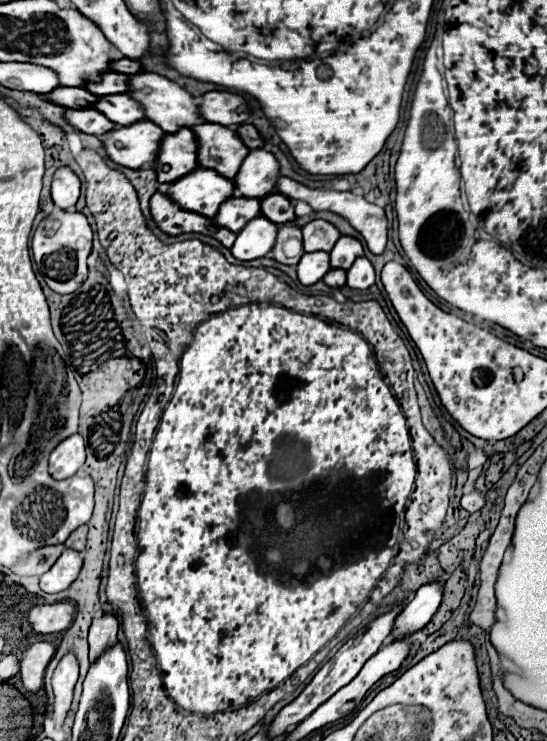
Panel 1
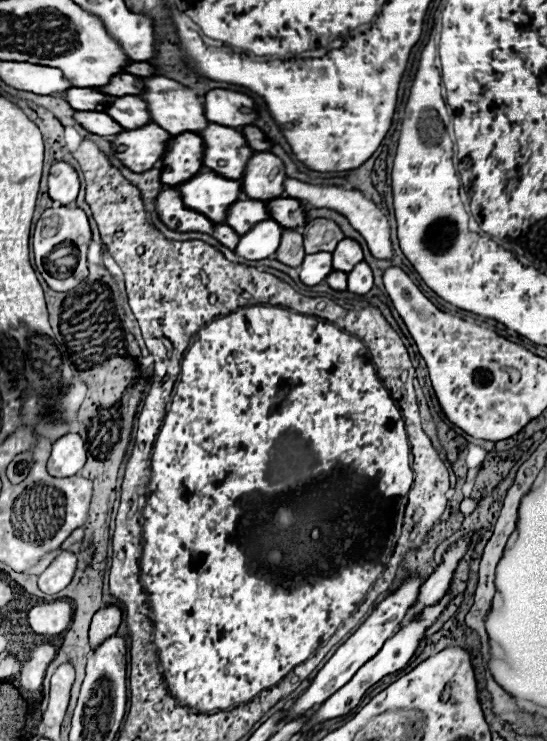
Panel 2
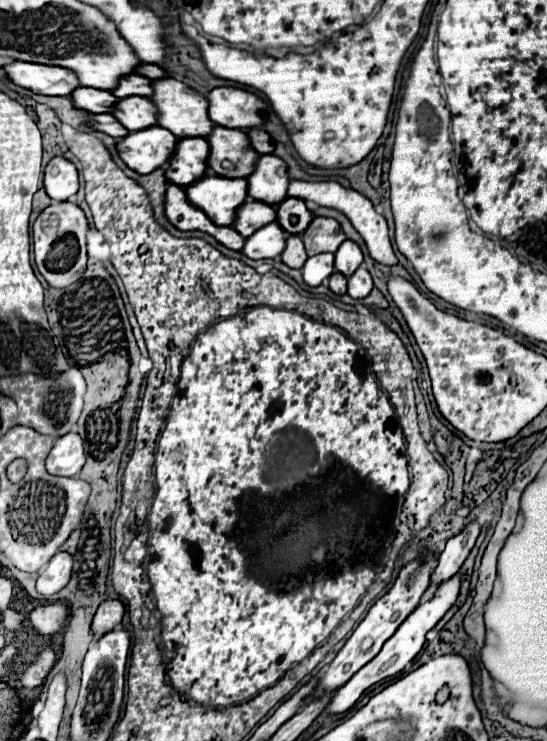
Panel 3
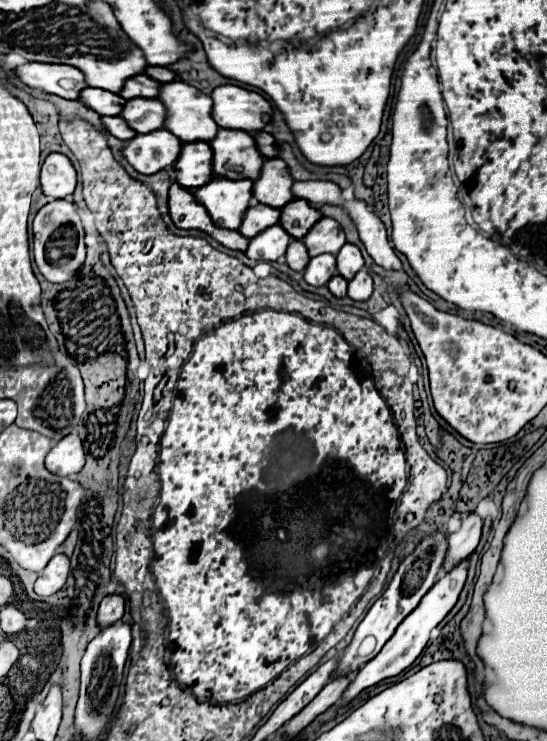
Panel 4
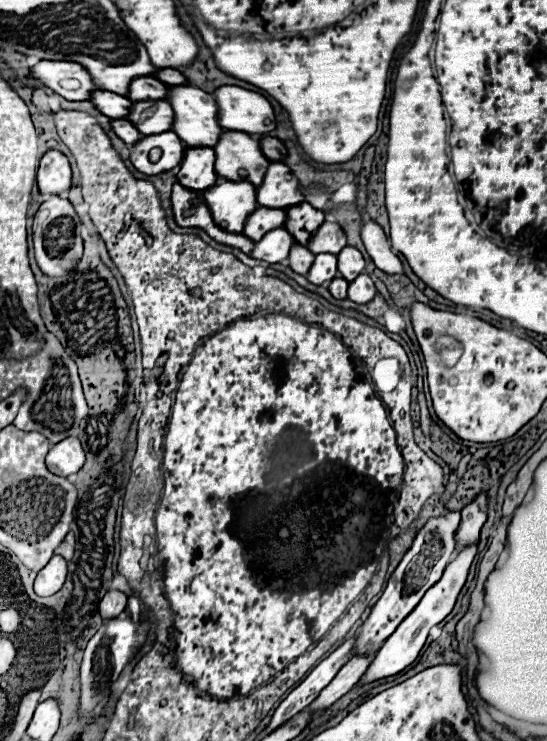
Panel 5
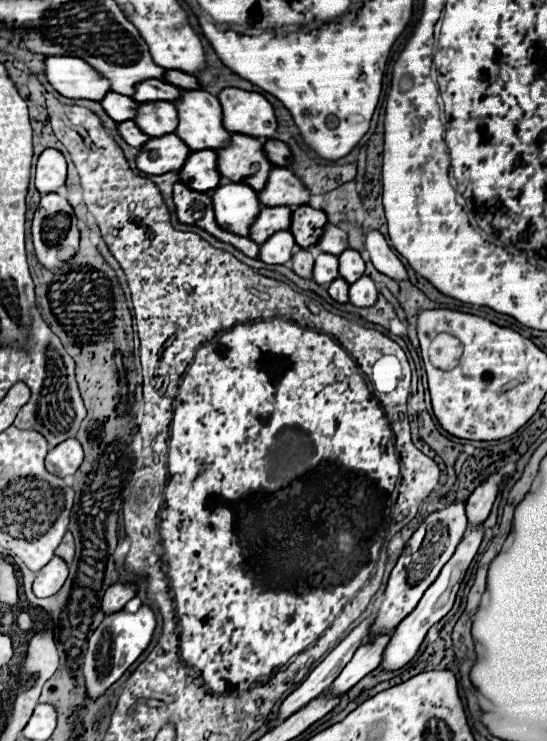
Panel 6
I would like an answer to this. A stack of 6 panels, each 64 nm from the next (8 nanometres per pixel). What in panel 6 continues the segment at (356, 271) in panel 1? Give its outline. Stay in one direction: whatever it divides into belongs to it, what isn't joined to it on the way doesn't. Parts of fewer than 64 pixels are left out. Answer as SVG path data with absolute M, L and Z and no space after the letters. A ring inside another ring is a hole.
M366 274L360 276L354 284L350 284L350 302L354 306L368 306L368 304L374 304L376 302L376 296L378 296L378 290L372 282L372 278L368 278Z

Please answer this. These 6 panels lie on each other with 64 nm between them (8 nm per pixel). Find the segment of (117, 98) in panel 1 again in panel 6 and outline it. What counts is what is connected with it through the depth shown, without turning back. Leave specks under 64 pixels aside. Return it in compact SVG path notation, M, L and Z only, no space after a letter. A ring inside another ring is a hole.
M144 102L136 114L138 128L148 136L164 136L176 130L178 112L172 102Z

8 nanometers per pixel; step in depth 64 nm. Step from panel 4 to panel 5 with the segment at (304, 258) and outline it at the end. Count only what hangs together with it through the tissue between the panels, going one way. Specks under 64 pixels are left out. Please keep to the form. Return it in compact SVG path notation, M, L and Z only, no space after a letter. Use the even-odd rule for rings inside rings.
M294 244L290 248L290 254L288 254L288 260L290 260L290 268L298 274L308 274L310 266L312 266L312 260L314 260L314 254L306 248L306 246L300 246L300 244Z

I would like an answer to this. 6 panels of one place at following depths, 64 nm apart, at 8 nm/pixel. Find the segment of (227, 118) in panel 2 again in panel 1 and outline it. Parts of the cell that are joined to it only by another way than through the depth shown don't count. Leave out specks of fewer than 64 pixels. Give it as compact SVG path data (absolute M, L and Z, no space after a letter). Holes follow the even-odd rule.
M208 92L198 104L198 114L204 122L220 126L238 126L244 124L250 116L248 104L244 98L228 92Z

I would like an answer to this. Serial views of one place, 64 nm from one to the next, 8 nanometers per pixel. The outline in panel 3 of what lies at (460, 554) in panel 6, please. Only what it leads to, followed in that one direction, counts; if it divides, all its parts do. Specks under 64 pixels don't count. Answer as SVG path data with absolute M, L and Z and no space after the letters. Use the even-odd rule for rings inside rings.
M456 574L452 580L444 582L438 590L436 590L436 596L432 596L432 600L426 600L422 602L406 620L404 624L400 624L400 628L396 630L396 634L384 642L384 648L378 652L378 656L374 656L374 660L370 660L364 668L360 668L356 672L356 676L352 676L352 680L348 680L348 684L344 684L342 688L338 688L332 696L332 700L328 702L328 706L324 708L324 714L342 714L342 712L348 712L362 696L362 692L366 688L370 688L372 684L376 684L378 680L382 678L388 678L388 676L394 676L398 672L402 672L416 656L418 652L422 650L424 642L426 642L426 632L430 632L438 620L448 612L448 608L456 602L458 598L458 590L460 590L460 576Z

